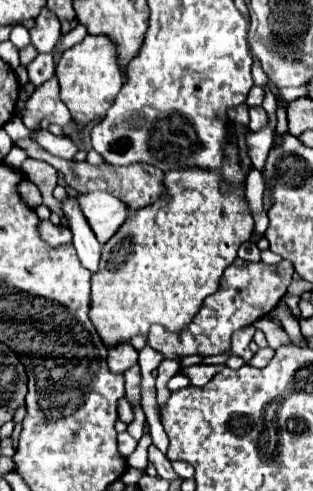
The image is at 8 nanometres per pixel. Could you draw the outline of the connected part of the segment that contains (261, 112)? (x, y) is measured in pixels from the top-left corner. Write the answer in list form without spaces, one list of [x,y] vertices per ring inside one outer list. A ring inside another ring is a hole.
[[[262,106],[250,108],[250,130],[260,130],[268,122],[270,122],[270,118],[268,118],[268,114],[266,114],[266,110]]]

